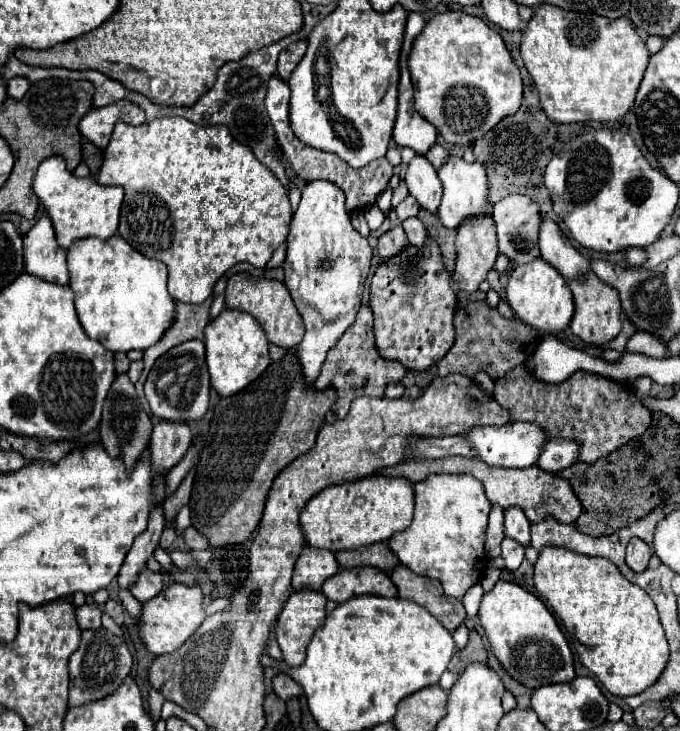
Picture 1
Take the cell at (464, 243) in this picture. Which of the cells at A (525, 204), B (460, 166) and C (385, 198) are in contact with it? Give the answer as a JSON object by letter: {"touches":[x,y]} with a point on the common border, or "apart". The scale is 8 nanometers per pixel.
{"A":{"touches":[495,232]},"B":{"touches":[471,219]},"C":"apart"}

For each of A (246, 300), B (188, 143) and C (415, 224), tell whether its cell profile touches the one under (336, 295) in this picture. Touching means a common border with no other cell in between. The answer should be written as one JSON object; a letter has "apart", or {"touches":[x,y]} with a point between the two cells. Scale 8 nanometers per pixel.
{"A":{"touches":[296,311]},"B":{"touches":[288,228]},"C":"apart"}

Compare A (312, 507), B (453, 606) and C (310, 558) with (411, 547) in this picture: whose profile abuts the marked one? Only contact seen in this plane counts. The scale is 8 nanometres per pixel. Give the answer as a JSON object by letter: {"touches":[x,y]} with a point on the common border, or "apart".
{"A":{"touches":[412,516]},"B":{"touches":[432,579]},"C":"apart"}

